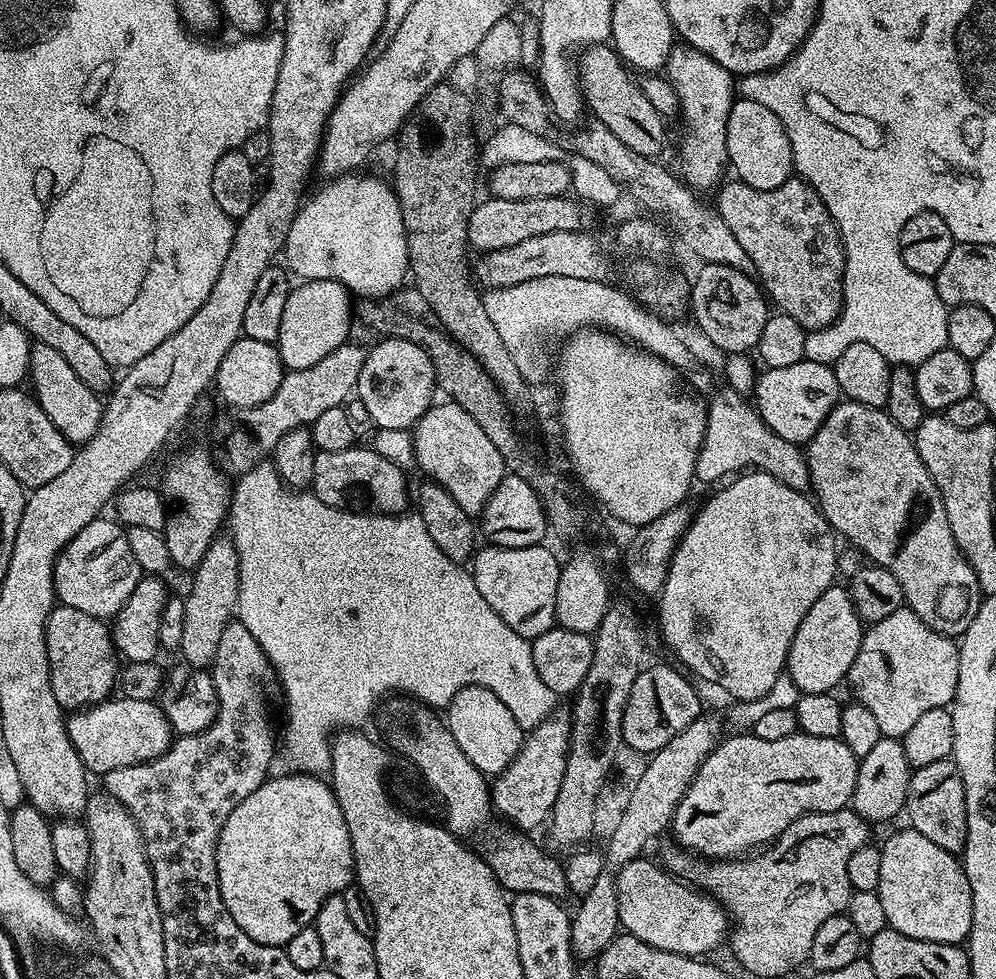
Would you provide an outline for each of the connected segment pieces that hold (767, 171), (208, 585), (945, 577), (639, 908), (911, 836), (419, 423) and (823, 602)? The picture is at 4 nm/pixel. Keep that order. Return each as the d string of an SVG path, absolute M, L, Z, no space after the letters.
M739 97L730 108L727 119L726 146L729 167L735 177L756 190L772 190L791 179L793 150L789 135L778 114L753 99Z
M220 534L206 550L202 562L196 569L192 580L192 589L183 597L186 610L186 622L182 633L182 646L179 655L184 656L183 663L192 670L211 669L218 654L218 642L222 639L222 630L233 619L236 611L236 599L240 589L240 567L238 550L231 535Z
M840 402L808 441L806 459L811 495L833 533L844 535L861 548L873 565L889 568L898 578L898 586L902 586L905 605L926 626L943 636L963 636L980 609L980 583L962 550L958 550L954 534L950 534L946 506L942 506L938 486L934 486L930 470L926 470L918 454L915 439L901 430L884 408Z
M644 859L626 862L616 872L621 929L658 950L693 958L707 957L707 952L714 951L723 940L725 943L730 921L719 900Z
M904 826L880 848L882 854L882 875L878 877L876 892L886 910L888 927L898 930L915 940L963 945L972 928L972 891L964 865L953 853L942 850L935 842L930 842L926 834L918 834L911 826Z
M451 402L443 403L433 403L431 408L424 411L422 418L416 421L410 432L412 452L416 455L417 466L425 472L423 475L442 485L450 494L450 498L454 498L454 502L462 506L462 510L466 510L469 516L476 518L483 512L490 494L494 494L494 490L504 481L506 469L503 456L498 452L498 447L486 438L485 431L474 422L470 414L466 414L462 406Z
M840 582L833 583L806 610L806 618L798 626L788 650L786 674L798 686L801 694L822 694L836 690L845 683L854 658L858 658L858 646L862 642L866 628L854 610L847 587Z

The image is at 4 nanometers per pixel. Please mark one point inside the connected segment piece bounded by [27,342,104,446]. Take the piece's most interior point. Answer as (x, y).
(76, 410)

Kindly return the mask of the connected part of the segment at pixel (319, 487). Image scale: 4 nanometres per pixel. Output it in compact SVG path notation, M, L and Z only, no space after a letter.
M353 446L346 450L334 450L333 452L317 451L314 458L314 478L311 491L326 506L343 508L345 506L364 506L376 514L400 514L405 511L410 500L410 488L408 492L408 480L404 472L388 456L375 452L372 448L360 448Z

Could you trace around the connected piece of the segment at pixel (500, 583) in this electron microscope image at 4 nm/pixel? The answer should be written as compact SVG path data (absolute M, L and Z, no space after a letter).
M535 544L529 548L477 547L470 571L478 586L478 594L486 598L490 610L529 642L536 640L556 624L556 594L561 561L550 549Z

